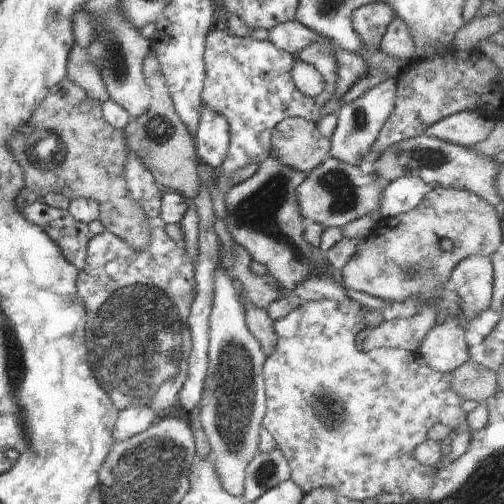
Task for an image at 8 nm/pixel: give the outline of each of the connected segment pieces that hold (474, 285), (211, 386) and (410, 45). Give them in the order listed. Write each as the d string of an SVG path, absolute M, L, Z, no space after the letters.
M472 255L454 267L450 275L450 288L454 291L468 322L486 308L491 308L493 282L491 257Z
M219 265L215 271L214 298L209 318L208 364L202 398L198 404L200 419L211 446L221 485L235 497L244 492L245 470L259 453L259 432L267 411L263 364L267 359L259 340L250 332L244 318L240 292L230 274Z
M396 16L387 26L387 31L382 37L380 50L387 55L397 54L410 60L415 56L415 44L409 26Z

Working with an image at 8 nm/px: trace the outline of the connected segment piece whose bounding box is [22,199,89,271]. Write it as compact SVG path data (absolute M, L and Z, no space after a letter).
M40 199L26 206L22 214L59 246L66 260L82 270L89 241L87 224L77 221L68 209L50 207Z

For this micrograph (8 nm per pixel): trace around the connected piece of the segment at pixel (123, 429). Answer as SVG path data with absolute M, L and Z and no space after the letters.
M133 406L119 412L117 423L113 428L114 442L123 441L137 435L162 418L152 407Z

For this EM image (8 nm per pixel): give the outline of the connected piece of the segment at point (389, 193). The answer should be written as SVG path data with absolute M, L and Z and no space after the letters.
M402 175L393 180L381 193L379 211L382 218L392 218L415 209L432 189L417 176Z

